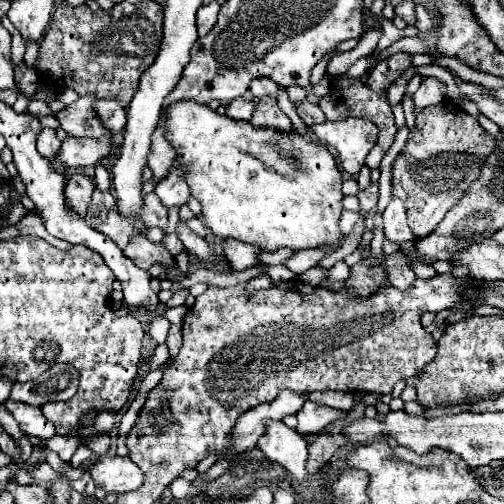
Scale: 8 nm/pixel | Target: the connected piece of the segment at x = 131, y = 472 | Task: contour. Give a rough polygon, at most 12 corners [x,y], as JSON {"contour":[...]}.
{"contour":[[101,456],[91,476],[105,492],[137,490],[145,474],[129,456]]}

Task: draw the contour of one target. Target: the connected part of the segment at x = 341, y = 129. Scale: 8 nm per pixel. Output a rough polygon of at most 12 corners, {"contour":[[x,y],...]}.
{"contour":[[367,118],[313,124],[337,148],[345,172],[357,176],[377,142]]}

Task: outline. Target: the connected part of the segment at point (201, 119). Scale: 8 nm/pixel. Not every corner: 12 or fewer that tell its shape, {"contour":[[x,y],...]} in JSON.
{"contour":[[209,106],[165,110],[215,236],[267,252],[341,238],[325,148]]}

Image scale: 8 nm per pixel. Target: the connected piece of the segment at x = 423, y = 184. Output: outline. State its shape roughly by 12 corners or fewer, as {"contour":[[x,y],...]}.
{"contour":[[457,104],[417,112],[393,196],[429,236],[495,140]]}

